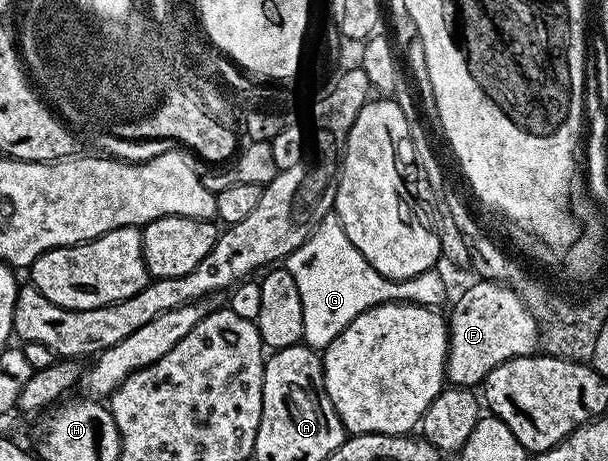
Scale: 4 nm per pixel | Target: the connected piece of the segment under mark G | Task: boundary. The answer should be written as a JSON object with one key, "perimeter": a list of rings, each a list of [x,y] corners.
{"perimeter":[[[333,214],[325,216],[307,242],[287,257],[287,267],[295,286],[299,286],[299,298],[303,298],[303,340],[314,350],[324,350],[352,320],[375,306],[394,302],[437,306],[445,296],[445,280],[440,271],[430,270],[410,280],[389,280],[379,274],[355,250]]]}

